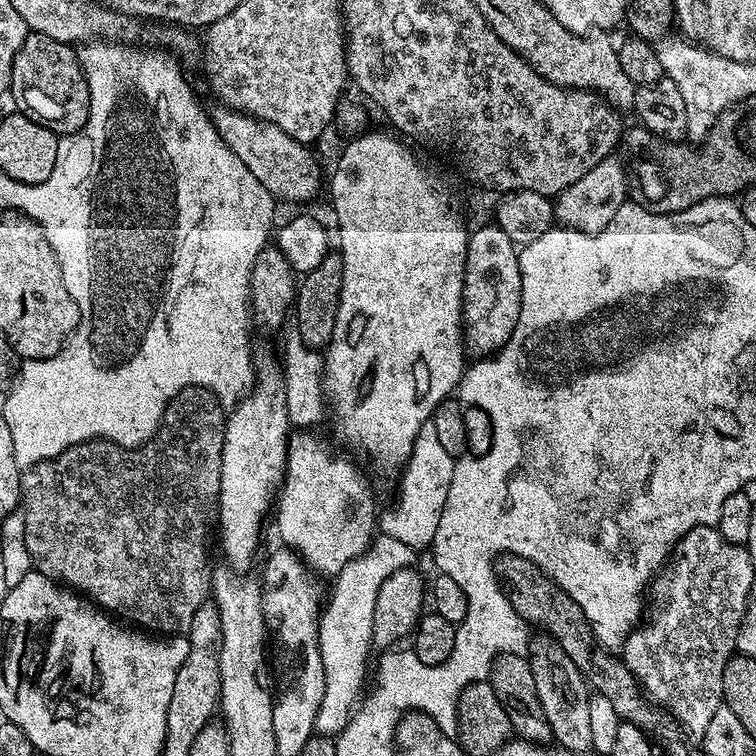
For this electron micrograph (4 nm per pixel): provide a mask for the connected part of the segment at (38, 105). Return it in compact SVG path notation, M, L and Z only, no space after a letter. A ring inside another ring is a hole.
M29 31L14 58L10 96L16 99L15 107L25 116L31 116L57 134L78 131L92 113L90 90L77 49L33 31Z

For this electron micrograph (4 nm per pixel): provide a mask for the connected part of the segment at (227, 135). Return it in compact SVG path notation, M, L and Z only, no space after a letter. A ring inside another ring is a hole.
M215 105L210 115L212 124L228 148L242 162L250 174L258 178L266 190L279 201L306 202L312 199L320 188L320 168L309 145L298 142L278 126L266 123L255 116L234 111L224 105Z

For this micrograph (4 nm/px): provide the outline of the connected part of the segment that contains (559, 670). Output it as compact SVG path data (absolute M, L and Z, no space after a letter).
M533 635L530 640L528 664L534 670L534 686L538 689L538 702L542 702L542 714L546 718L546 722L550 722L553 741L570 754L591 753L593 746L592 727L590 726L590 687L585 673L580 671L579 666L570 658L570 654L566 654L566 650L562 650L562 646L553 636L536 635Z

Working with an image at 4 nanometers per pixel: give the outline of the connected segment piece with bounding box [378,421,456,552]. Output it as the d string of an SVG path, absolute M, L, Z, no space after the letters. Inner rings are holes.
M432 422L424 423L418 438L415 439L408 461L401 471L403 474L398 488L396 510L388 510L385 513L383 511L379 517L378 526L381 533L397 538L413 551L429 549L434 540L435 531L438 530L439 519L442 518L442 509L450 490L455 461L455 457L443 449Z

